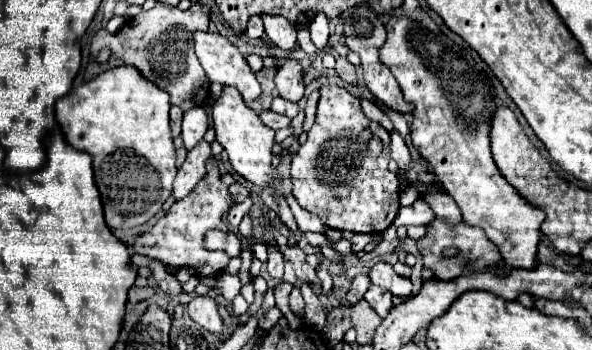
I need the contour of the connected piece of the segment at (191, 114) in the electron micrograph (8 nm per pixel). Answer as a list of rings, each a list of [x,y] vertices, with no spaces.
[[[195,106],[195,108],[187,110],[183,114],[183,132],[181,132],[185,148],[191,150],[197,142],[201,142],[205,132],[207,132],[207,128],[209,128],[207,112],[201,106]]]

